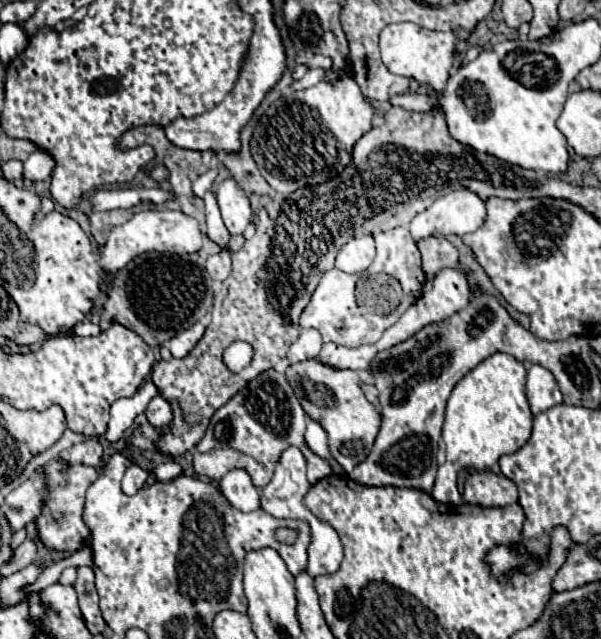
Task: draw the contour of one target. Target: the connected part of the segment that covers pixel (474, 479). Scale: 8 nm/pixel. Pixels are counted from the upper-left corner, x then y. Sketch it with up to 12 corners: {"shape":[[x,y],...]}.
{"shape":[[492,471],[464,477],[466,503],[504,507],[518,501],[516,483]]}

